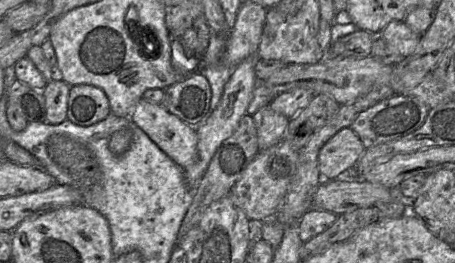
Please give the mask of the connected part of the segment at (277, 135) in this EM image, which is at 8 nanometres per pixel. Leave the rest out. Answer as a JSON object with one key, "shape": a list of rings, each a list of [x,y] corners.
{"shape":[[[270,105],[260,108],[251,115],[257,129],[259,150],[276,145],[285,138],[289,120],[287,117],[274,112]]]}

